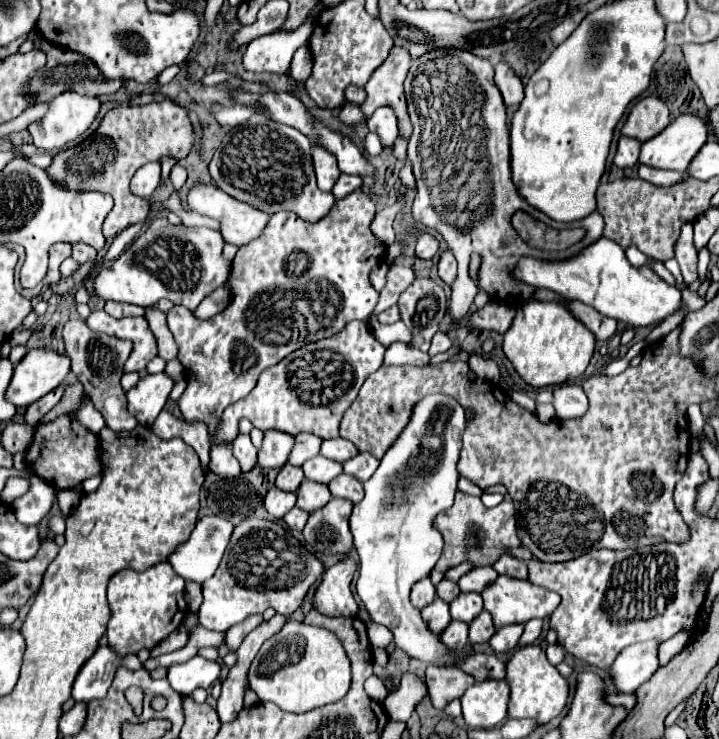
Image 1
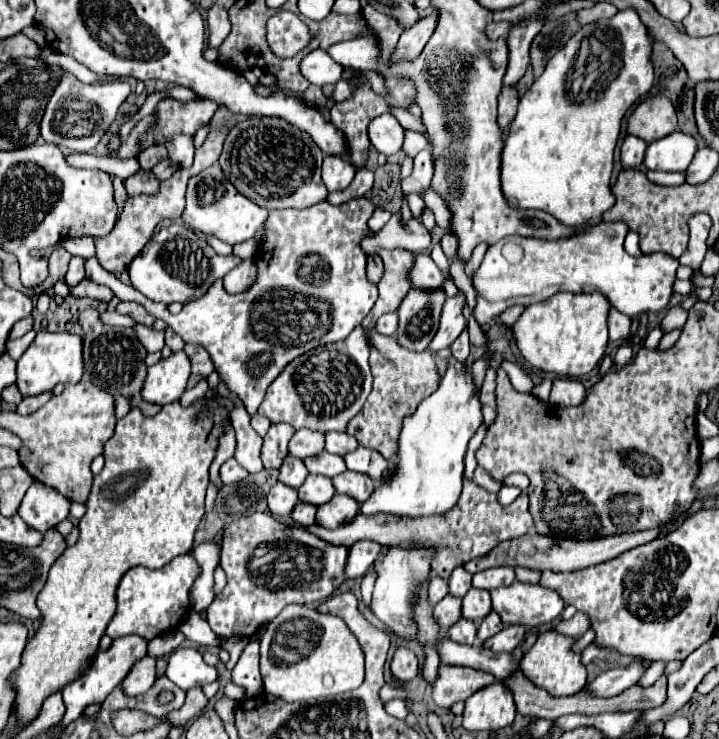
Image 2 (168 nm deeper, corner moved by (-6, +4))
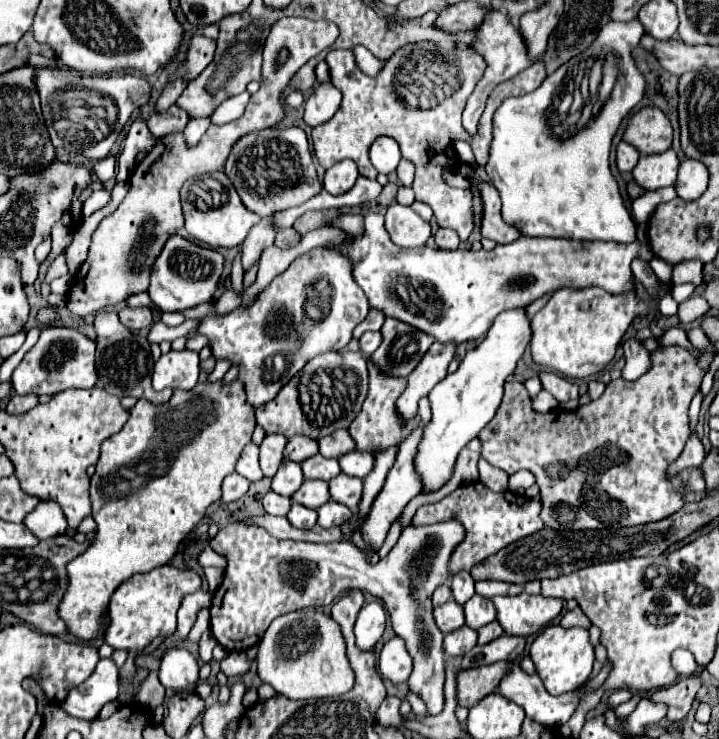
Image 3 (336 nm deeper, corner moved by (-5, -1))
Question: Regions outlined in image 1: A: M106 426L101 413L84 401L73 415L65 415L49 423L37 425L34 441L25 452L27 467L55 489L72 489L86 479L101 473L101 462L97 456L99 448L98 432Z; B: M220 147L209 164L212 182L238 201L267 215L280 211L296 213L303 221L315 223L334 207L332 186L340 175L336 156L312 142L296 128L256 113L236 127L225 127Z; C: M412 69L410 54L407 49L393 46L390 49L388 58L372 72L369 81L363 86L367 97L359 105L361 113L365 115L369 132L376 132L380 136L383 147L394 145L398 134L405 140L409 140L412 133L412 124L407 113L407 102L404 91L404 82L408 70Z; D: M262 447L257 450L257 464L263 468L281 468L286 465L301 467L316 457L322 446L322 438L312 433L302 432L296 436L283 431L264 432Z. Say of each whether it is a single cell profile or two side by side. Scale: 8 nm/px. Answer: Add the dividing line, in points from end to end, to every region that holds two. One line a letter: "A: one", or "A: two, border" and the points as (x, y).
A: two, border (75, 414), (75, 418), (81, 424), (96, 434)
B: two, border (313, 142), (310, 154), (316, 185), (322, 190), (330, 192)
C: two, border (366, 119), (380, 106), (389, 104), (394, 109), (399, 133)
D: two, border (294, 436), (291, 449), (287, 461)

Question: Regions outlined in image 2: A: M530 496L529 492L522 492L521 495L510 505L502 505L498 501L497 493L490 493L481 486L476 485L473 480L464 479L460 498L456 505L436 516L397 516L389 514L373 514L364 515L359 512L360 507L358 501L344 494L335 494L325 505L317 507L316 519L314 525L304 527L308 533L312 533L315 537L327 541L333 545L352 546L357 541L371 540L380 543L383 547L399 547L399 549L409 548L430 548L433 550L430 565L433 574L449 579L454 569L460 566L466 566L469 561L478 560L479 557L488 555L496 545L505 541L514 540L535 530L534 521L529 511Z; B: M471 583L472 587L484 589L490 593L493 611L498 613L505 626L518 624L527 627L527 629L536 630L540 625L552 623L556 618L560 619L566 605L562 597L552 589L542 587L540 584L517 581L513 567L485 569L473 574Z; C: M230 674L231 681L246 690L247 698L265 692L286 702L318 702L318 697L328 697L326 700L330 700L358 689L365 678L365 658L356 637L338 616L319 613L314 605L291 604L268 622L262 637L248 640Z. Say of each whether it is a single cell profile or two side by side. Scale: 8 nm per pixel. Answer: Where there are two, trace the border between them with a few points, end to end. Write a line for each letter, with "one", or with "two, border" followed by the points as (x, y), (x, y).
A: two, border (358, 511), (350, 521), (346, 521), (336, 528), (326, 528), (315, 523)
B: two, border (515, 580), (507, 586), (497, 586), (489, 592)
C: two, border (259, 639), (258, 670), (263, 691)

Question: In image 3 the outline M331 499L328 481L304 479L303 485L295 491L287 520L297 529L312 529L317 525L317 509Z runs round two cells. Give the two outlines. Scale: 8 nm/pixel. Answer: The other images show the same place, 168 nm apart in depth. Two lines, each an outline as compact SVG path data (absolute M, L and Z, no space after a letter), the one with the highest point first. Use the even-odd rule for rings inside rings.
M304 479L293 494L292 501L305 506L306 508L317 510L331 499L328 481L319 479Z
M292 501L292 506L290 506L286 518L297 529L312 529L313 526L317 525L318 512Z

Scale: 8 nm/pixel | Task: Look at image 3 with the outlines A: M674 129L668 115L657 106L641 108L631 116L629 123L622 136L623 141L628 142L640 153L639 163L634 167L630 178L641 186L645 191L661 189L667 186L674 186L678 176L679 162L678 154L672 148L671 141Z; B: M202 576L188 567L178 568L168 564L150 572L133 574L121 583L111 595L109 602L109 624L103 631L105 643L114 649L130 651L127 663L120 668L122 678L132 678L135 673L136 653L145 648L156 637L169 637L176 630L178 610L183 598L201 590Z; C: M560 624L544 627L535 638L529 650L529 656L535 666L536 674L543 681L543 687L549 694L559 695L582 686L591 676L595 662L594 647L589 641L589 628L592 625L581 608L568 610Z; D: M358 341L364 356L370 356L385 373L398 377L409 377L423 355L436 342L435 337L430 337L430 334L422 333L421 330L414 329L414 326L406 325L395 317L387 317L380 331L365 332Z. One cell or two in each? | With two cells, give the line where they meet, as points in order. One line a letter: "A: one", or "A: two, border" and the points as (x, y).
A: two, border (671, 148), (668, 147), (660, 153), (640, 155)
B: one
C: two, border (559, 624), (566, 628), (581, 626), (588, 629)
D: two, border (380, 330), (381, 342), (370, 354), (370, 357)

